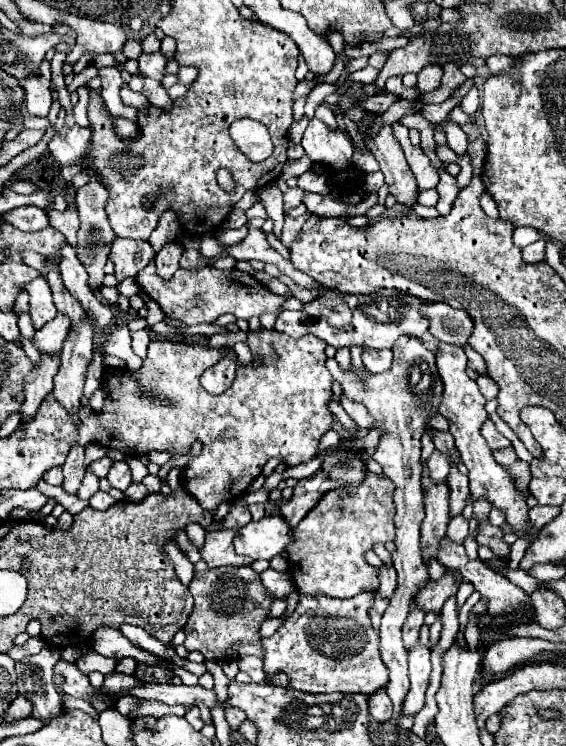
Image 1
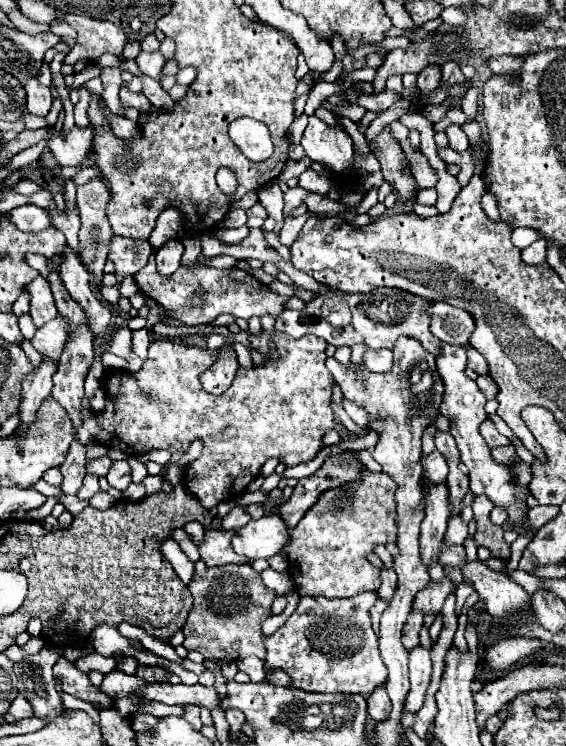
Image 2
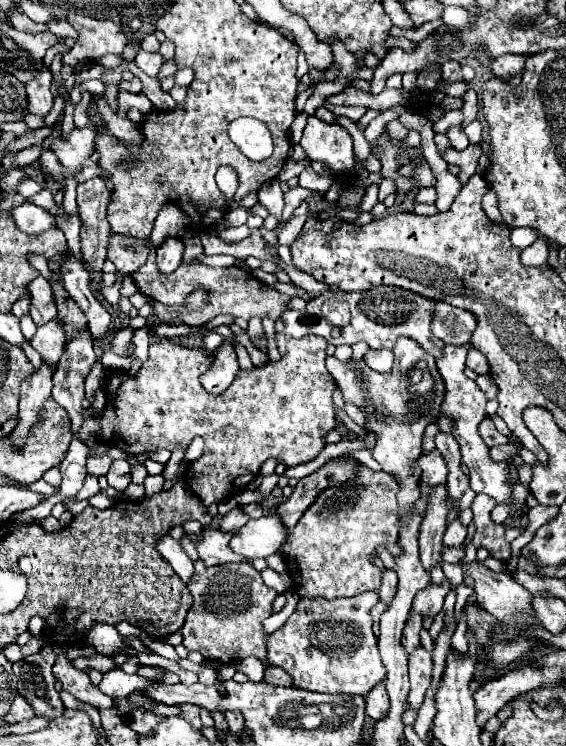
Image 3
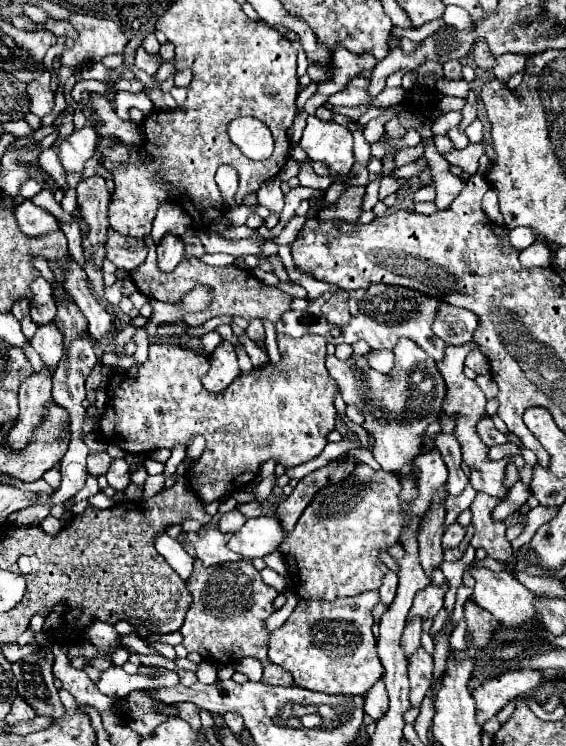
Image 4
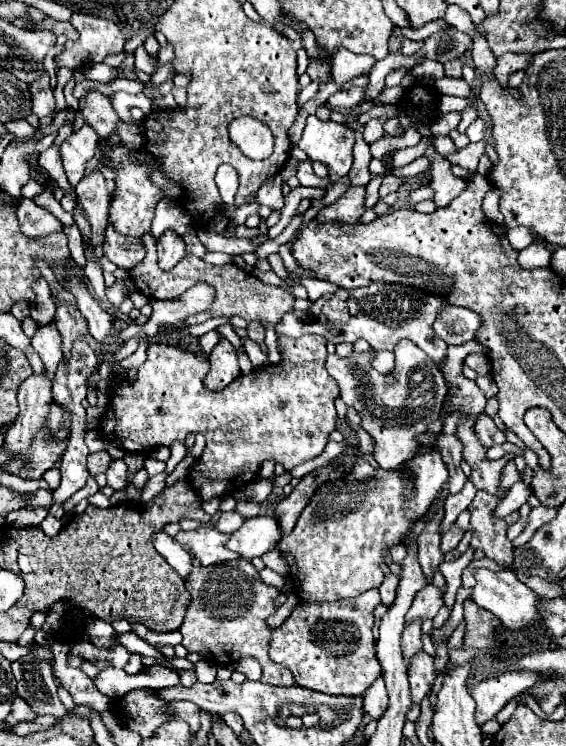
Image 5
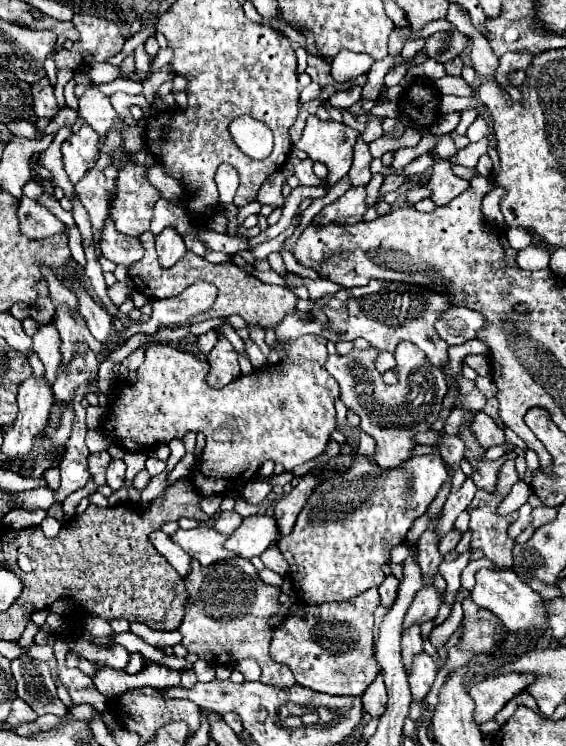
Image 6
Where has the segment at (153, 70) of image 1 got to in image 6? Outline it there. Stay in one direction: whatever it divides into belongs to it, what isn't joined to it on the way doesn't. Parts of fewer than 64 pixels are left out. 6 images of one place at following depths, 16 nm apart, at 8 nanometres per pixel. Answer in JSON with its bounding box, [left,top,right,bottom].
[134,46,150,72]

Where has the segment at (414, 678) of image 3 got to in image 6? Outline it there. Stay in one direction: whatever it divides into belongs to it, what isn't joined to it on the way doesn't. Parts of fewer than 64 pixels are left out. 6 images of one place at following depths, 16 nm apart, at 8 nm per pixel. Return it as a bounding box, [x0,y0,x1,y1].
[410,652,438,700]

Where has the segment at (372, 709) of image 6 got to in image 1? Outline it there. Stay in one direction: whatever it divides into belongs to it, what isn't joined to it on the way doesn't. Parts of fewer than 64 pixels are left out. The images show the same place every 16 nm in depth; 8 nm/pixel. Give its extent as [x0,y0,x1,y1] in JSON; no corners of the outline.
[368,688,392,722]

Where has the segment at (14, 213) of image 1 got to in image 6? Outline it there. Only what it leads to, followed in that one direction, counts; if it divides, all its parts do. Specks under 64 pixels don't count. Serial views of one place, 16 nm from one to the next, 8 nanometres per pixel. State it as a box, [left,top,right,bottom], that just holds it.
[20,196,66,240]

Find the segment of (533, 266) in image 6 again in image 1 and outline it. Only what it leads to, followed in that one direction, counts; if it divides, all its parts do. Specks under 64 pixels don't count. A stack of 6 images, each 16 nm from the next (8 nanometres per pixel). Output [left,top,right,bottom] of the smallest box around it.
[522,240,546,264]

